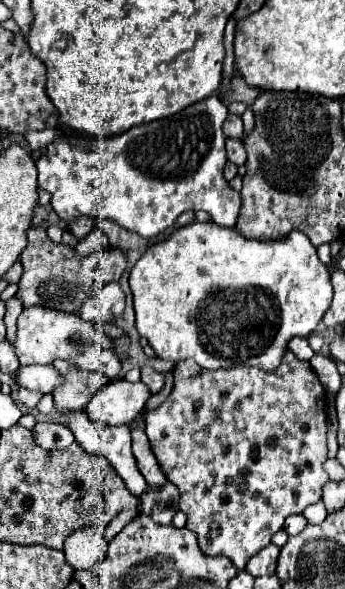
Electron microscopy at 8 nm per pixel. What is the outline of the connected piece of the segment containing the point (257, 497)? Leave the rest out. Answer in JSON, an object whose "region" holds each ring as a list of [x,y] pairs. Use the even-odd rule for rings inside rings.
{"region":[[[289,349],[285,351],[285,355],[281,357],[281,365],[273,371],[261,371],[261,369],[217,369],[217,371],[207,371],[201,369],[195,361],[181,361],[181,365],[175,365],[175,387],[173,393],[167,397],[167,401],[153,409],[147,411],[143,421],[145,421],[145,433],[149,437],[151,449],[161,465],[161,471],[165,473],[167,481],[173,483],[179,489],[179,511],[183,511],[187,515],[187,529],[193,529],[193,533],[197,535],[197,543],[199,549],[207,555],[207,557],[217,557],[217,555],[225,555],[231,559],[231,563],[235,565],[237,571],[243,571],[245,565],[249,563],[251,557],[255,557],[263,547],[267,547],[271,543],[271,537],[283,529],[283,523],[289,515],[299,515],[305,511],[305,507],[317,503],[321,499],[321,489],[323,485],[329,481],[327,473],[325,473],[325,461],[327,461],[327,415],[325,415],[325,389],[321,387],[319,379],[315,377],[309,361],[301,361],[297,359]],[[193,437],[203,437],[203,443],[197,445],[193,441]]]}

